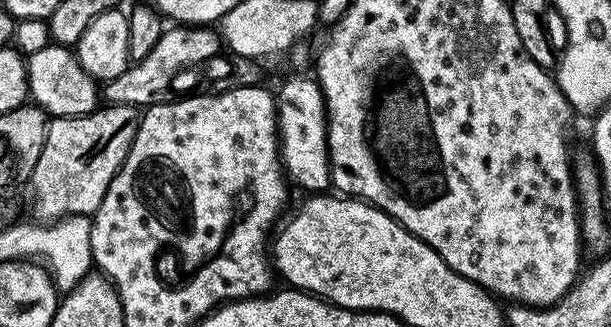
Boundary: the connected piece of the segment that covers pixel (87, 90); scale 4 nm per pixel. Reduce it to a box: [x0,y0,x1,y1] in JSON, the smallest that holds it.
[25,44,99,118]

